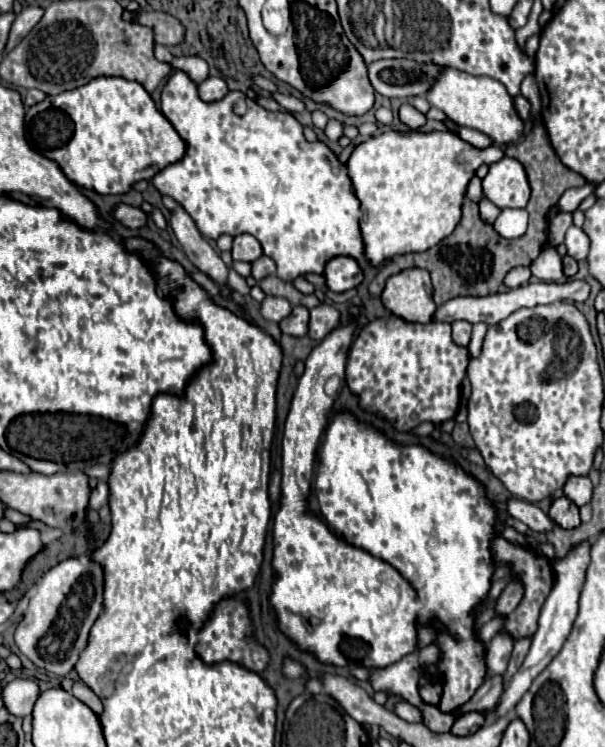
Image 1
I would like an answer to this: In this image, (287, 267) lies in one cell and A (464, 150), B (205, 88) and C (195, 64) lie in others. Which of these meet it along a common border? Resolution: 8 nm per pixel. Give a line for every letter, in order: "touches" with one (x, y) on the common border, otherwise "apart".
A: touches (360, 209)
B: touches (209, 101)
C: touches (186, 74)

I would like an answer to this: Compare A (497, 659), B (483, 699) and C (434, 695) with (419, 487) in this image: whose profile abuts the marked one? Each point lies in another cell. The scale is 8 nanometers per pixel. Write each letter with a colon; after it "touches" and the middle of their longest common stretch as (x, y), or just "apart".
A: touches (484, 662)
B: touches (471, 696)
C: touches (441, 692)

